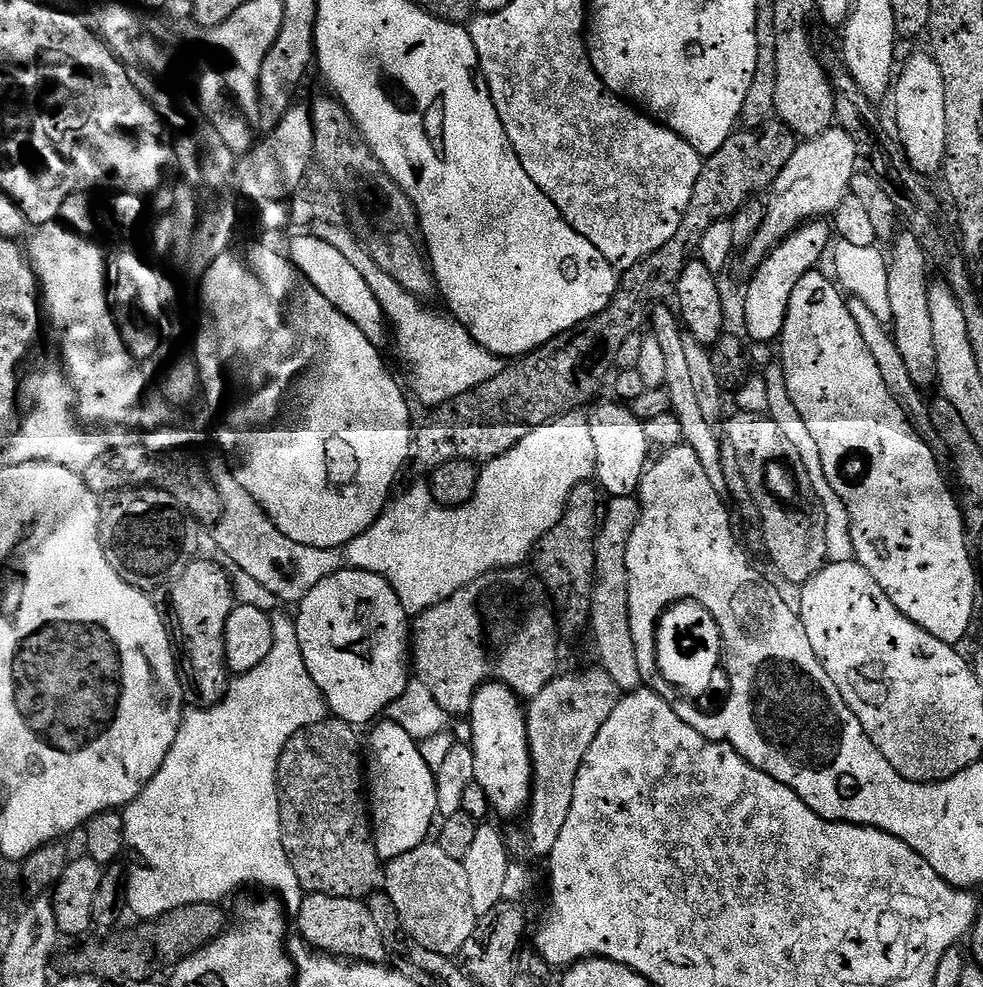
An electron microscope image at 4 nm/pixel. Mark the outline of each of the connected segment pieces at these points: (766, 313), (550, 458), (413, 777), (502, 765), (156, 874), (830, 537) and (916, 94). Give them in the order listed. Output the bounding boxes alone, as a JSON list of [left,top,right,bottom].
[[744,222,834,344],[343,414,596,614],[366,719,438,862],[470,684,534,817],[123,610,326,921],[762,362,856,564],[894,52,948,174]]

